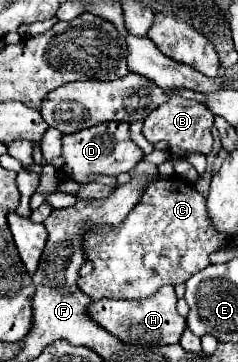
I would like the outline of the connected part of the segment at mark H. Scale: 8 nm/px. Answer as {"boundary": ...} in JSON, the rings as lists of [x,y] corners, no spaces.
{"boundary":[[[164,285],[160,291],[156,291],[152,297],[142,299],[142,301],[130,301],[130,299],[98,299],[90,307],[90,317],[122,339],[124,343],[134,343],[134,345],[170,345],[178,343],[184,329],[186,321],[184,317],[176,311],[176,295],[172,285]]]}

